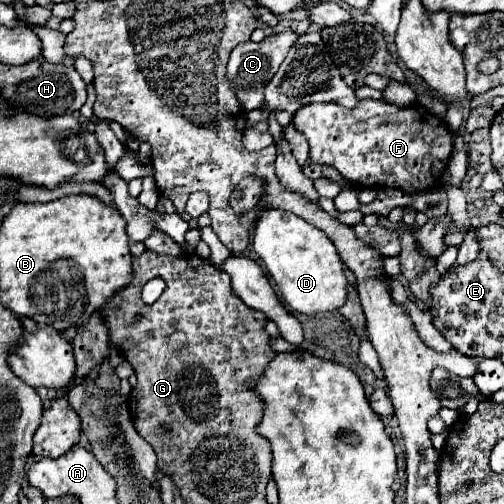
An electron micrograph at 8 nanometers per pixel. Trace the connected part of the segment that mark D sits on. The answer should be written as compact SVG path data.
M266 208L254 222L252 234L254 252L264 260L270 276L278 284L284 300L292 310L302 314L316 314L338 310L344 304L348 284L344 276L344 262L340 260L332 240L322 230L308 224L304 218L294 216L292 212Z

